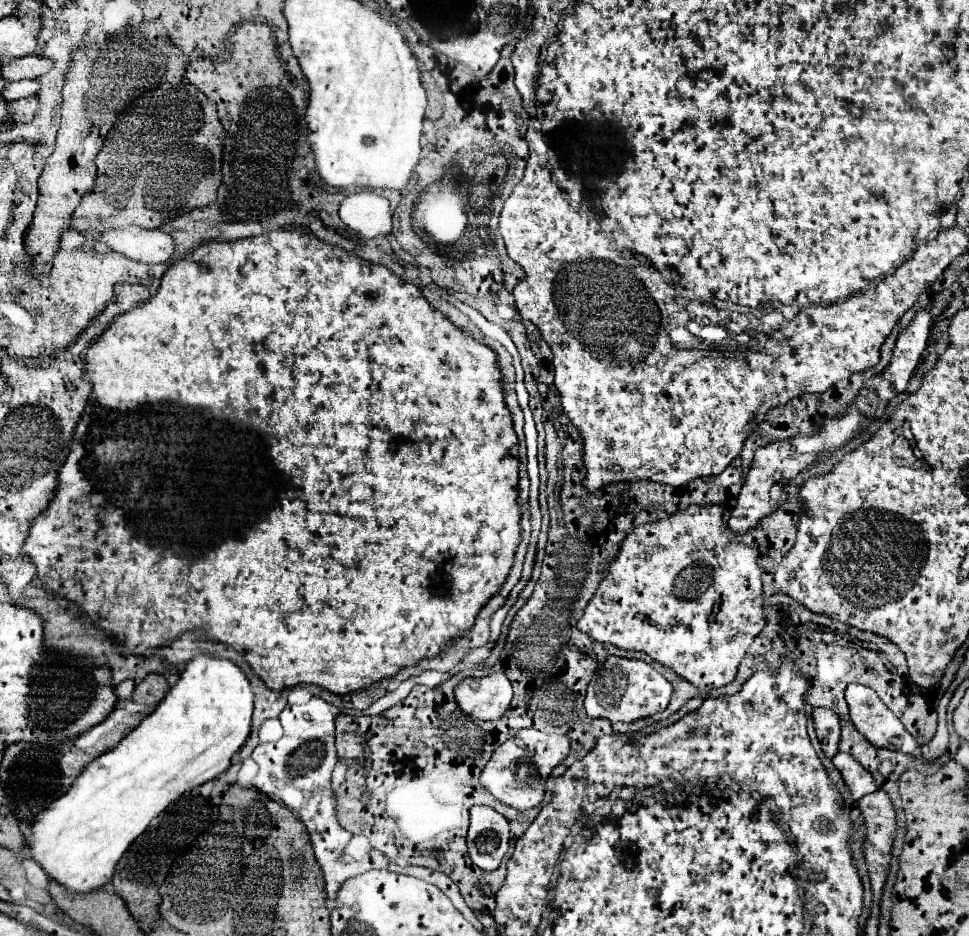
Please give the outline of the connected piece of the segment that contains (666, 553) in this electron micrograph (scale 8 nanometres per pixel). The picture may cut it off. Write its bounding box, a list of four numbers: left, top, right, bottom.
[578,505,766,691]

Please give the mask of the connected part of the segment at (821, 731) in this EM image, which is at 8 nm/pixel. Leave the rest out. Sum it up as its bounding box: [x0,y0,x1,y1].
[812,709,840,759]

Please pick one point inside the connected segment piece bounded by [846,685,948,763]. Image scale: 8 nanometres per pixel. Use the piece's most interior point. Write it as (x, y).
(870, 716)

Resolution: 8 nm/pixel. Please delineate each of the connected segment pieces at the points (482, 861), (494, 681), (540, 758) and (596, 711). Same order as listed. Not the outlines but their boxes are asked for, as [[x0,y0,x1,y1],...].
[[466,805,510,871],[456,671,512,719],[480,729,570,811],[584,657,672,723]]

